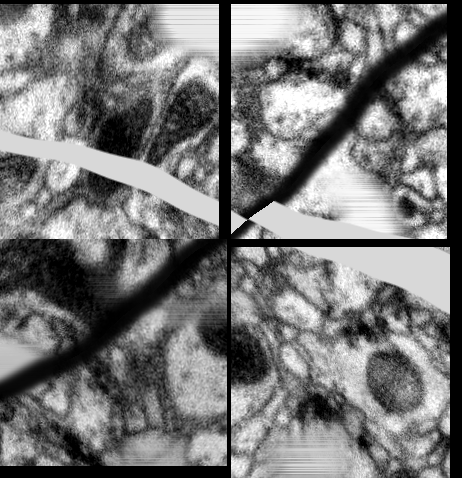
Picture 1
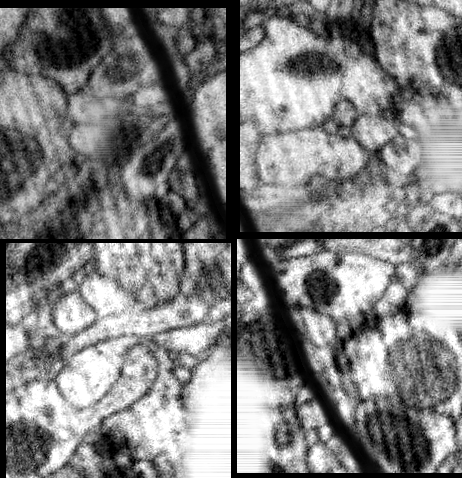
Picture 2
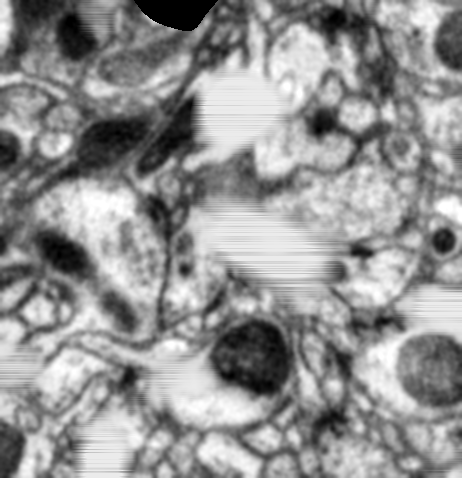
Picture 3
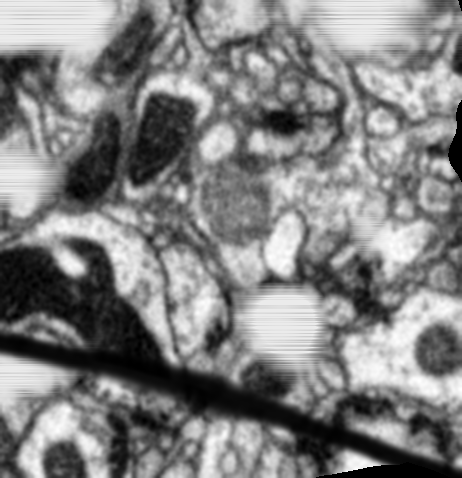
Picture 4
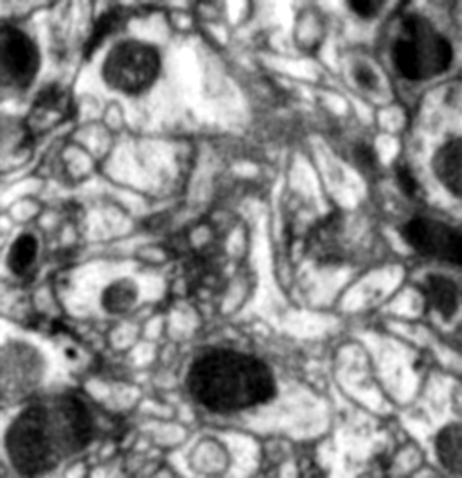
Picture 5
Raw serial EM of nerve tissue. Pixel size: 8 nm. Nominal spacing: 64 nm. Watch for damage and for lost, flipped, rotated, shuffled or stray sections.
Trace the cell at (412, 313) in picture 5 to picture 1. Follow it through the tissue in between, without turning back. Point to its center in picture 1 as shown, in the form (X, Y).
(36, 332)

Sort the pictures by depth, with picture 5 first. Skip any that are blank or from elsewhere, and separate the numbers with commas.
5, 2, 3, 1, 4

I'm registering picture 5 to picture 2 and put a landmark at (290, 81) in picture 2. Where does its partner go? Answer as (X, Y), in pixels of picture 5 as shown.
(151, 76)

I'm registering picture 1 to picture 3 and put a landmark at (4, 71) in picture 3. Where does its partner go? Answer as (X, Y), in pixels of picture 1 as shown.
(33, 58)

